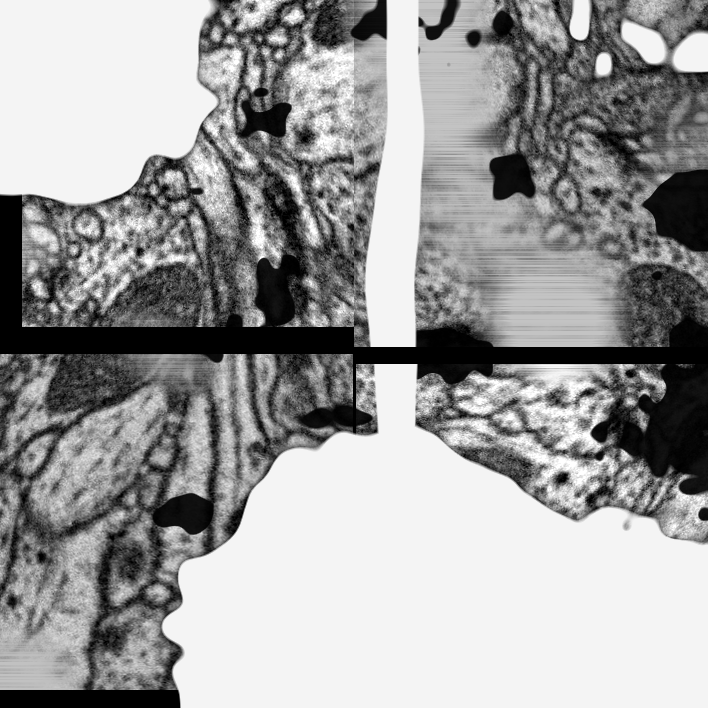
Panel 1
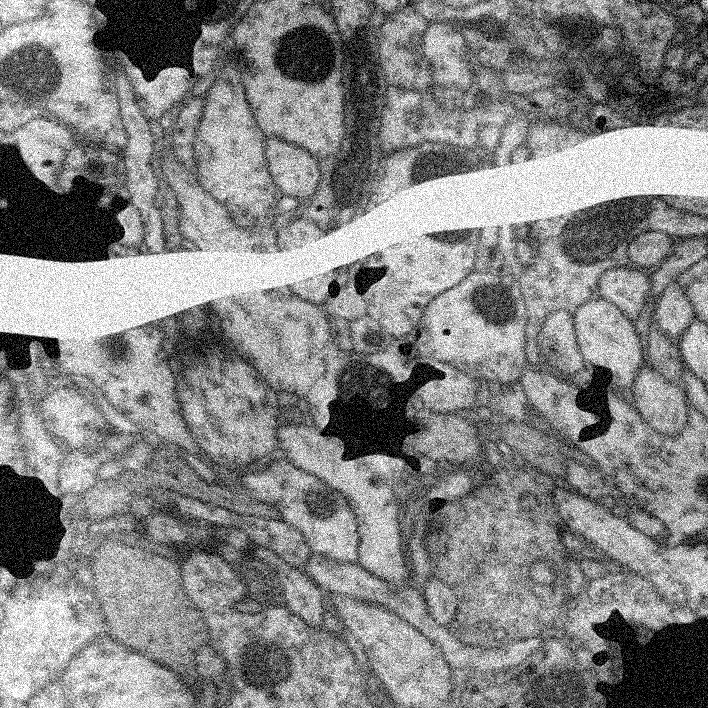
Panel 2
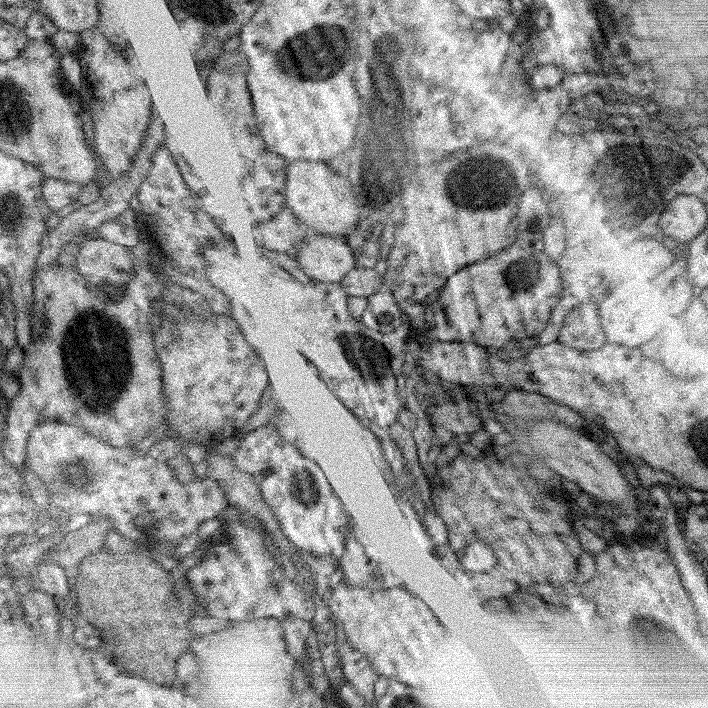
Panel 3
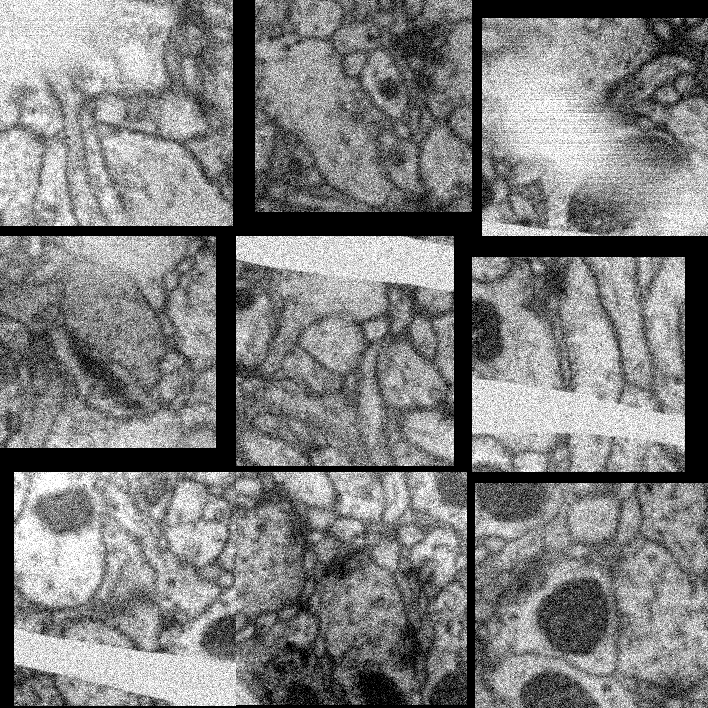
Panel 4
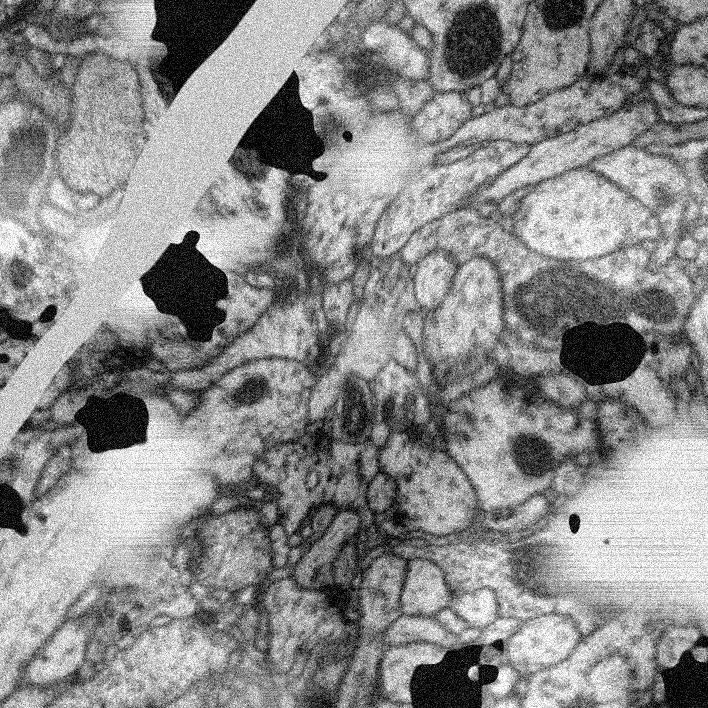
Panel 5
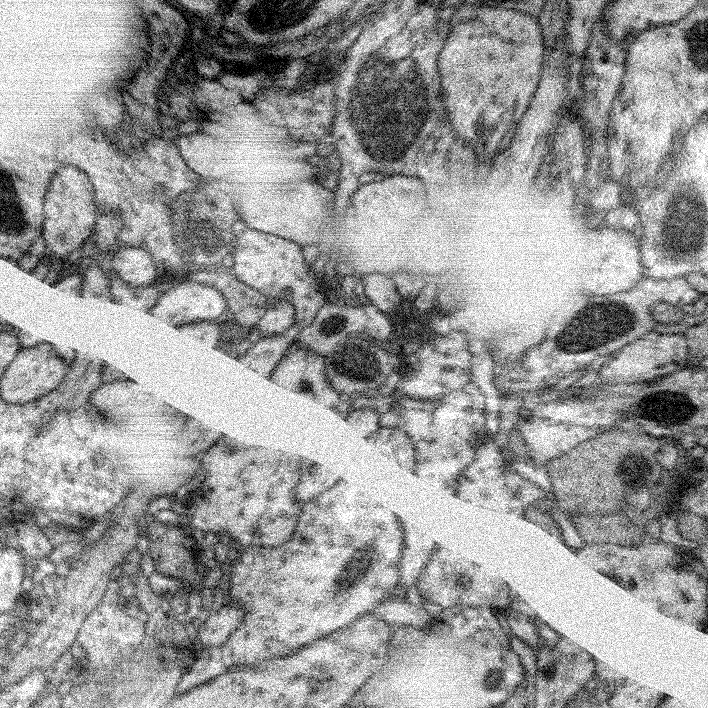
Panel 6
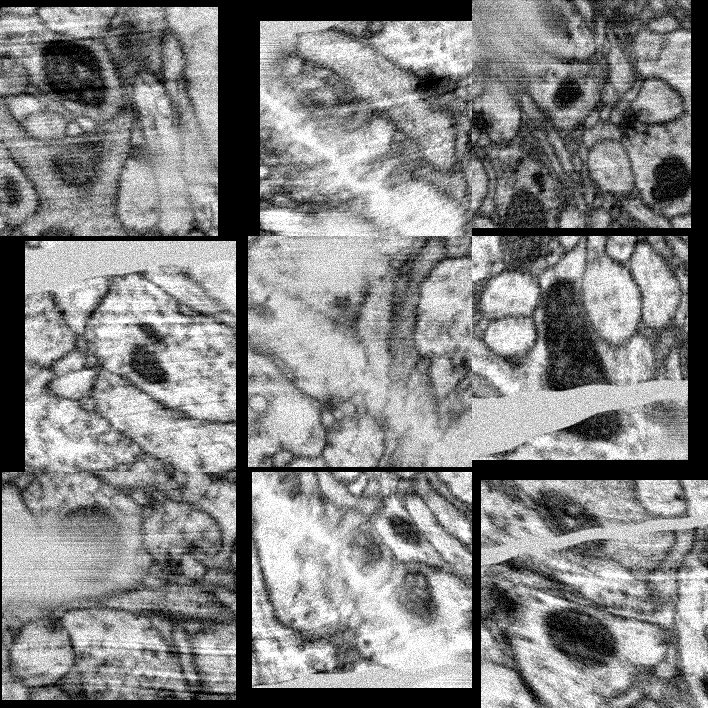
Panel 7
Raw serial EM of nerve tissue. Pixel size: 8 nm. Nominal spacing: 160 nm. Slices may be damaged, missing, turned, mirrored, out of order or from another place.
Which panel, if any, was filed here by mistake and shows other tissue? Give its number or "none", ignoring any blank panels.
1

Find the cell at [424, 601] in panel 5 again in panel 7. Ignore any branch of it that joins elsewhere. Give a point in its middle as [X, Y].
[503, 295]

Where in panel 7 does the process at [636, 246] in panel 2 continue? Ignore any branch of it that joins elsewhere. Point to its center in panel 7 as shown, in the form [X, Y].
[608, 166]

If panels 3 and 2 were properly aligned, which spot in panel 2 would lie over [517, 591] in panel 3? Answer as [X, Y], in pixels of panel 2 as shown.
[501, 639]

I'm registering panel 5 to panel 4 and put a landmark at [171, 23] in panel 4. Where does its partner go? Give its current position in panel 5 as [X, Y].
[289, 460]

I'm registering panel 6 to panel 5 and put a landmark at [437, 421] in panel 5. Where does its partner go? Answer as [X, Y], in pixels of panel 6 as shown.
[331, 258]

